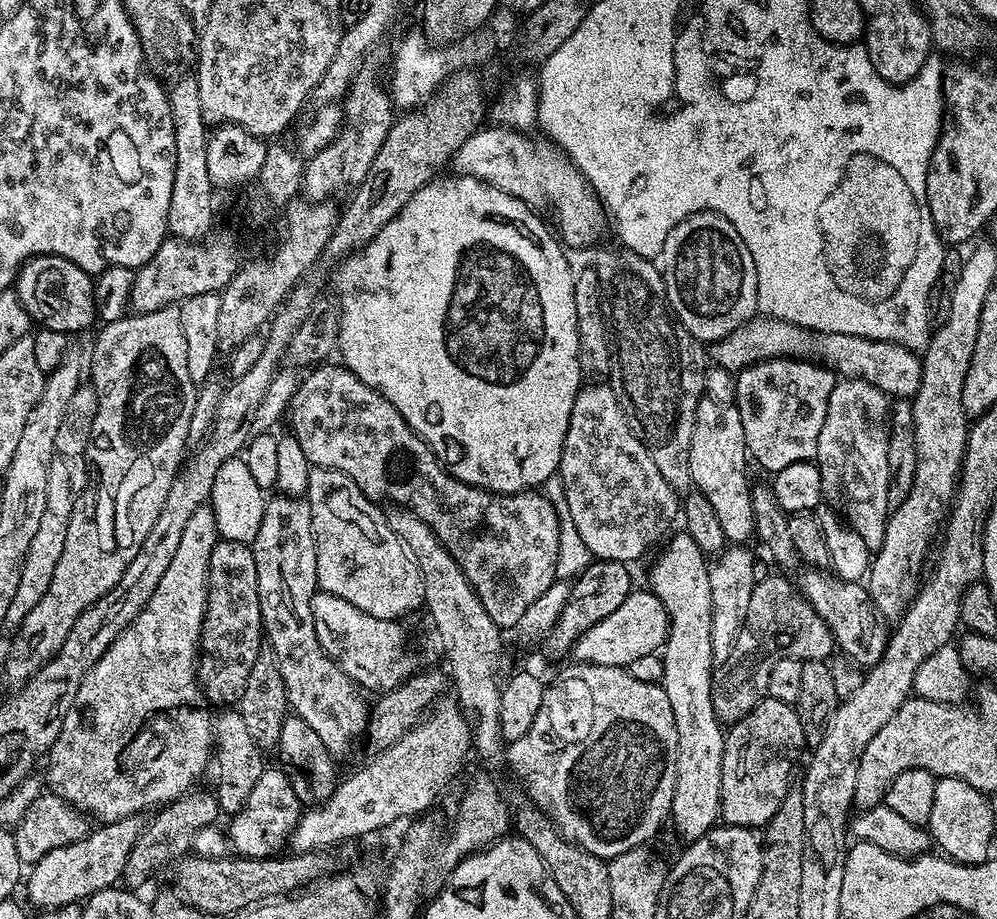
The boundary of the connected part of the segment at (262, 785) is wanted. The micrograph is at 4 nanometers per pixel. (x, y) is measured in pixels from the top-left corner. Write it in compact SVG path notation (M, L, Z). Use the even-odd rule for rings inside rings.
M265 767L262 778L254 782L254 790L250 790L250 798L240 807L239 812L231 817L232 820L226 827L227 842L233 853L239 854L244 858L272 858L281 851L280 847L285 846L286 841L291 837L296 828L302 813L302 801L298 794L294 794L294 786L288 780L287 771L283 767Z

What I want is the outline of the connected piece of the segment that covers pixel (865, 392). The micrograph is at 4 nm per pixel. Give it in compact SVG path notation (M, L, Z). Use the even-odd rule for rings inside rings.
M837 379L834 390L830 394L830 402L826 406L826 422L822 422L822 434L818 434L815 463L820 465L824 500L835 508L843 519L847 520L848 525L858 533L862 542L866 542L866 546L870 550L882 546L882 538L886 538L886 522L890 515L888 507L888 487L890 486L889 431L890 397L888 393L865 380Z

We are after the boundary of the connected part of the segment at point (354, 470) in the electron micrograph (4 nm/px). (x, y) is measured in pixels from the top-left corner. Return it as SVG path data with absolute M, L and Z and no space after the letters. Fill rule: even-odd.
M324 362L319 366L313 367L307 373L309 376L305 380L303 377L297 383L296 393L292 395L291 405L286 413L286 420L292 423L293 429L291 428L291 431L295 435L298 446L302 446L302 454L306 454L309 465L318 468L333 468L339 472L345 472L364 491L365 496L369 498L385 496L386 499L392 500L388 502L391 502L395 507L405 508L414 514L418 514L418 518L422 518L422 522L426 522L426 526L430 526L430 530L434 530L434 534L442 542L442 546L446 546L446 550L450 550L454 562L458 562L458 566L462 566L462 574L466 574L470 586L474 586L474 590L478 594L482 606L486 606L486 614L490 614L490 618L494 618L494 622L500 629L515 629L519 625L522 614L526 614L526 610L530 610L530 605L534 603L534 598L538 598L538 594L542 594L550 587L553 580L557 579L556 563L560 557L561 518L561 513L558 511L557 505L553 504L547 495L540 490L513 492L511 494L487 492L485 488L475 488L466 482L455 480L452 473L432 453L432 447L408 425L406 418L402 418L402 414L398 414L395 406L382 393L374 391L370 386L366 386L366 382L362 382L362 378L358 378L349 368L345 368L343 363L332 363Z

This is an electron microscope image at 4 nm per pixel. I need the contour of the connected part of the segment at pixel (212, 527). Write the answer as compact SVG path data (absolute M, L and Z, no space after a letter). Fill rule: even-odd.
M208 506L194 510L194 514L190 514L190 518L186 518L186 527L182 529L182 542L178 542L178 550L174 550L174 558L170 558L170 566L166 566L166 574L162 574L162 579L159 580L158 586L154 589L154 594L150 594L150 602L146 602L146 606L138 614L138 618L131 620L127 626L124 627L118 634L118 638L114 638L114 642L108 647L106 652L102 654L102 658L98 658L98 662L94 662L94 666L86 674L86 678L82 678L82 686L78 686L78 694L74 694L74 702L70 706L70 710L66 714L66 718L62 722L62 730L58 734L58 738L52 744L50 751L47 753L46 761L48 760L48 780L46 776L47 787L56 795L62 797L68 804L73 804L77 810L87 814L93 821L103 822L104 824L113 824L119 820L127 820L129 818L139 817L140 811L143 808L155 809L157 806L163 806L165 804L171 804L174 800L179 800L181 796L185 795L193 787L192 783L199 778L200 775L205 775L206 769L210 764L210 757L214 751L214 741L212 738L212 722L214 719L213 713L207 712L206 701L204 699L204 691L200 688L200 682L196 679L196 665L198 663L198 649L200 646L200 631L204 625L204 612L208 608L208 563L210 562L210 554L214 550L216 541L221 539L219 527L215 522L215 515L212 509Z

